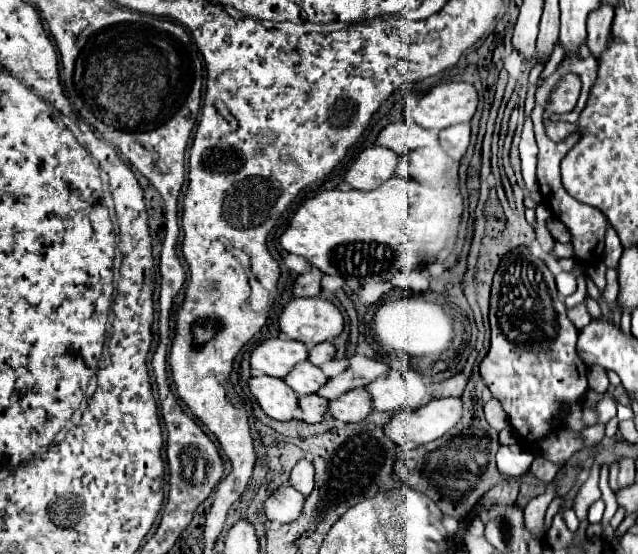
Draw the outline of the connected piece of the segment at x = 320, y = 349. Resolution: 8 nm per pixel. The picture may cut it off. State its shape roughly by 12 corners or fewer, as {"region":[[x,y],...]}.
{"region":[[331,342],[313,346],[309,362],[321,366],[337,354]]}

